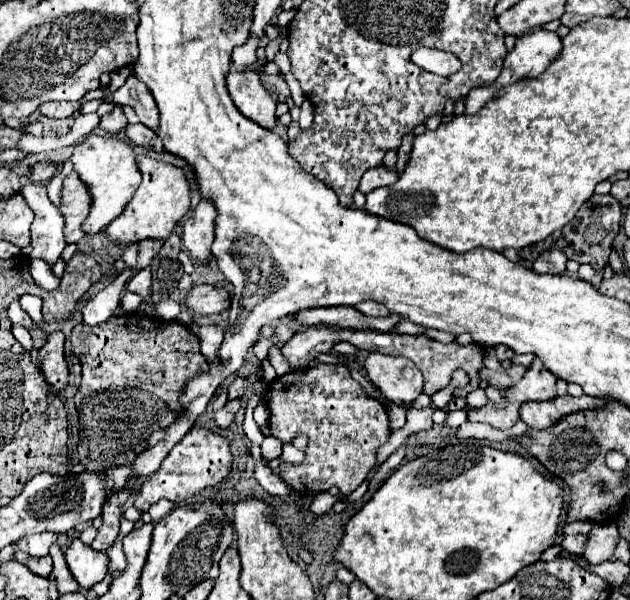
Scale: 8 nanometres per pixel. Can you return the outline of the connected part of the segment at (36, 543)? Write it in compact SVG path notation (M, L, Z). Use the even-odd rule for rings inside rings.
M36 533L36 535L30 535L30 537L24 537L22 541L16 541L16 547L26 551L28 555L34 555L34 557L42 557L42 555L48 555L50 551L50 545L56 543L56 533Z

